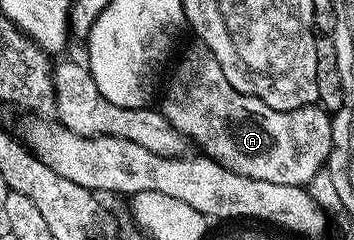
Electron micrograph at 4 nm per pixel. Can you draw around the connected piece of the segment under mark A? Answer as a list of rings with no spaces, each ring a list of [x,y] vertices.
[[[202,43],[184,55],[167,85],[167,94],[161,104],[163,117],[188,142],[200,145],[202,152],[214,161],[223,165],[237,175],[248,176],[249,179],[263,179],[275,184],[293,184],[310,186],[311,180],[327,164],[327,156],[331,150],[331,117],[326,109],[318,104],[306,105],[293,111],[277,111],[261,99],[253,95],[245,95],[225,79],[225,71],[217,63],[217,59]]]

